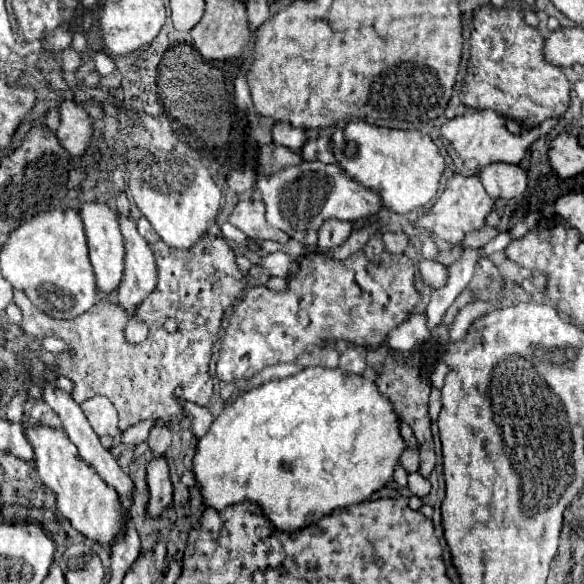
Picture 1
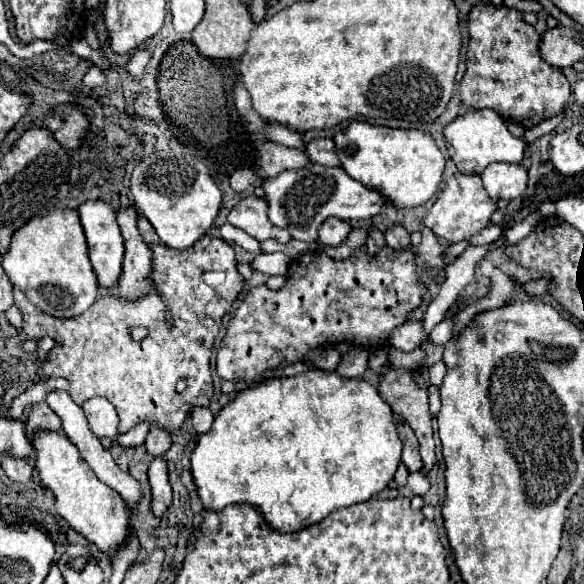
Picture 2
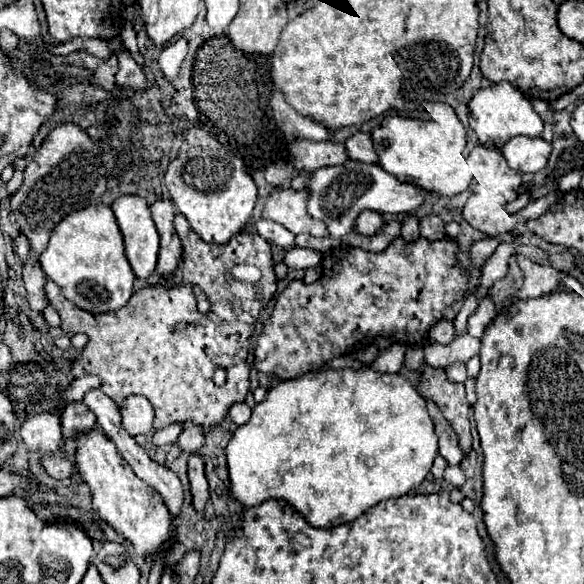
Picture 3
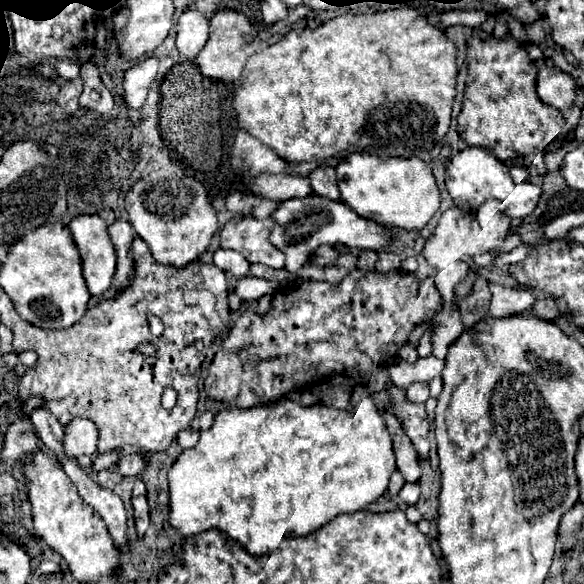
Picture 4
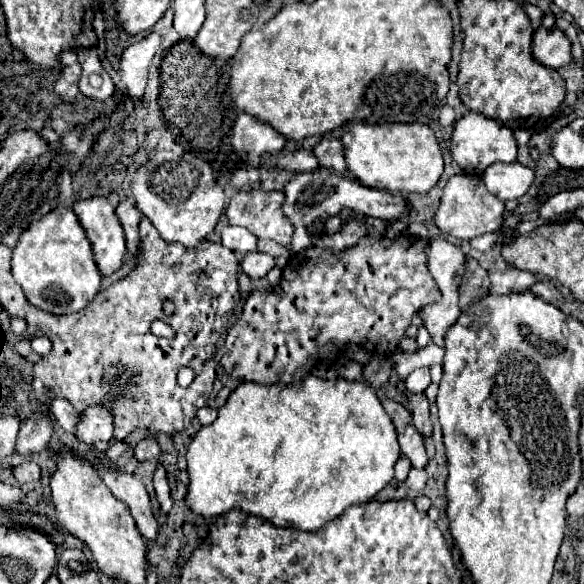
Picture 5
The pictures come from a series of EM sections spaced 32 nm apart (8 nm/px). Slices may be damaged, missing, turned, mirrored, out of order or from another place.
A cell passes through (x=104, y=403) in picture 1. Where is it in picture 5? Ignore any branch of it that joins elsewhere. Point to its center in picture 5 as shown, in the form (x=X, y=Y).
(x=96, y=424)

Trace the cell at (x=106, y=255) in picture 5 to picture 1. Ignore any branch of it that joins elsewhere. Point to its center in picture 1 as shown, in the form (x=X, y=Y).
(x=106, y=245)

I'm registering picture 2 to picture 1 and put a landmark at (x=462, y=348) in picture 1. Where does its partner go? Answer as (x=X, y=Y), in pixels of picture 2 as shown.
(x=462, y=348)

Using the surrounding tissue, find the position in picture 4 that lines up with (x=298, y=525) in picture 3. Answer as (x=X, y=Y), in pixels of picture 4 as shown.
(x=237, y=554)

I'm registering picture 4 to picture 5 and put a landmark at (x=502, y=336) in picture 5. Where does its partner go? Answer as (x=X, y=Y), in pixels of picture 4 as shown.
(x=503, y=353)

